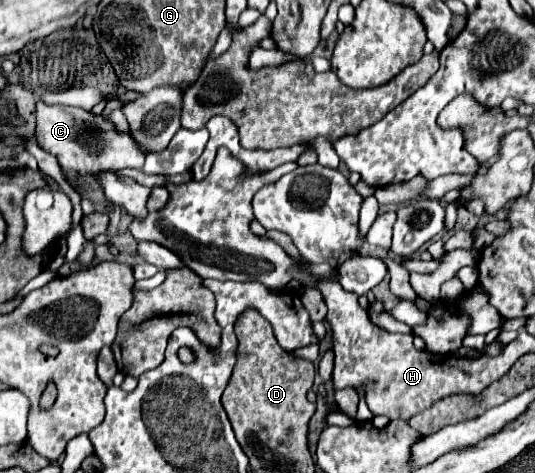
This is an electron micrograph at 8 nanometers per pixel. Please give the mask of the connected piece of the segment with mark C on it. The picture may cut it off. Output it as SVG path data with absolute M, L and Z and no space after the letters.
M36 102L36 140L42 150L56 156L62 170L76 172L80 176L90 176L100 170L122 170L122 168L142 168L144 152L134 142L130 134L116 130L110 118L96 116L88 110L62 106L62 104L44 104Z

